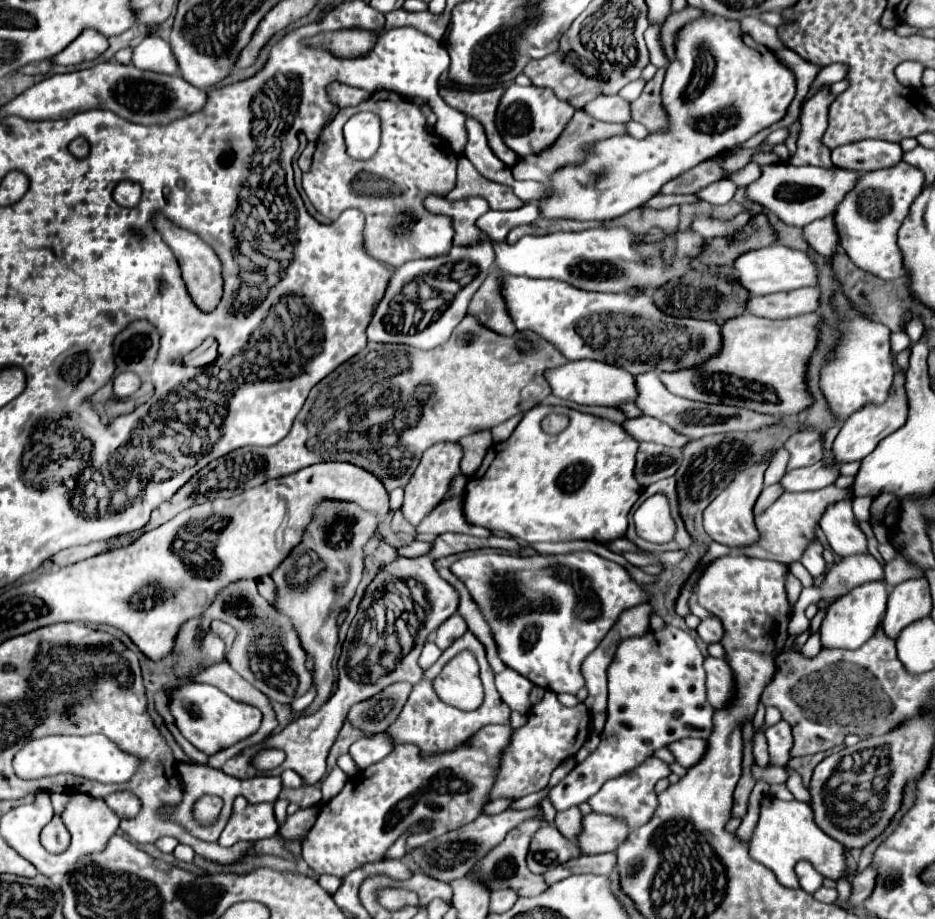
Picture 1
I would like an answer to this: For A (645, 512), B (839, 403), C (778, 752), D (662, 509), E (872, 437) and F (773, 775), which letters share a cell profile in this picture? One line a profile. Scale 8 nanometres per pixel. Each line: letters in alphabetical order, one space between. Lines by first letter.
A D
B
C
E
F

